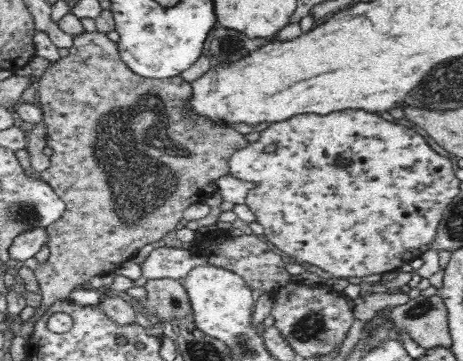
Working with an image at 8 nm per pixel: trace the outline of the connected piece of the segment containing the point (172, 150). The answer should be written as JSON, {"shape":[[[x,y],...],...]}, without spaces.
{"shape":[[[84,30],[81,33],[75,34],[73,36],[73,46],[69,48],[68,56],[52,61],[42,72],[42,76],[40,76],[37,83],[38,88],[36,88],[36,93],[38,92],[38,96],[40,97],[38,104],[42,109],[42,118],[46,121],[46,125],[48,125],[48,146],[51,146],[54,150],[53,155],[49,156],[50,166],[46,170],[40,171],[39,176],[55,190],[59,199],[65,204],[65,209],[58,220],[45,227],[49,248],[48,258],[42,262],[38,261],[36,268],[33,269],[37,286],[39,286],[38,292],[42,295],[42,304],[35,309],[32,318],[24,320],[22,326],[20,326],[20,336],[26,342],[32,339],[36,324],[40,321],[40,318],[59,301],[68,300],[69,295],[74,289],[88,285],[89,280],[94,278],[94,276],[106,276],[106,274],[114,273],[120,263],[135,257],[142,246],[150,244],[150,242],[155,243],[166,232],[174,230],[176,222],[182,218],[182,212],[190,204],[204,201],[207,196],[214,193],[216,188],[215,180],[219,176],[228,175],[227,158],[231,155],[231,152],[242,148],[248,143],[244,139],[243,134],[233,130],[232,132],[224,132],[226,140],[228,140],[226,148],[188,148],[190,146],[190,134],[178,134],[178,132],[202,130],[202,128],[208,128],[213,123],[208,117],[204,117],[204,115],[196,115],[196,111],[188,107],[193,96],[192,85],[184,81],[180,75],[171,79],[149,79],[134,74],[121,59],[117,42],[113,42],[107,34],[101,33],[98,30]]]}

